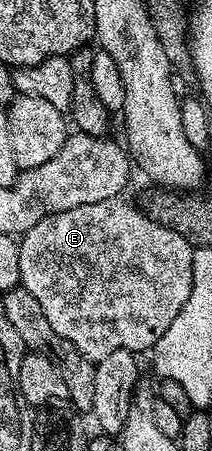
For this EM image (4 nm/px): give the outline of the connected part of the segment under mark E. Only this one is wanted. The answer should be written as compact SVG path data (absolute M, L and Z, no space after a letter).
M124 198L104 199L95 201L95 205L79 205L79 209L67 209L63 213L48 215L39 225L35 225L19 239L19 273L21 274L21 286L39 301L39 306L47 317L51 329L55 330L64 340L71 342L81 355L87 357L90 362L101 362L104 357L109 357L111 353L117 351L132 351L134 353L148 352L171 329L171 321L179 317L183 305L187 305L187 297L191 297L191 285L193 284L193 252L195 250L179 233L171 233L171 229L163 229L155 221L146 217L144 210L140 206L132 207L129 203L124 203Z

